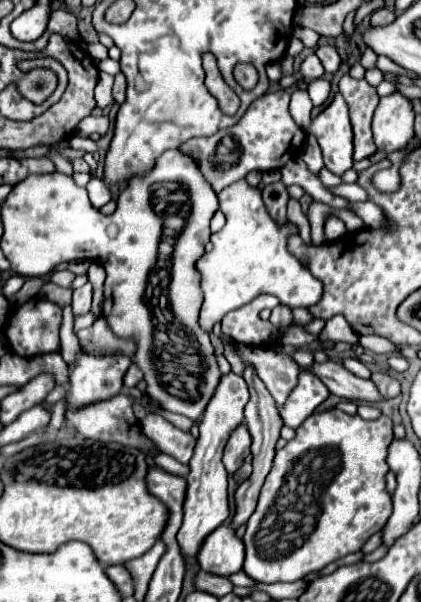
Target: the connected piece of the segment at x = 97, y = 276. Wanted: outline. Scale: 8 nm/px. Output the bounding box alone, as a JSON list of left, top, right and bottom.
[87,263,105,317]

